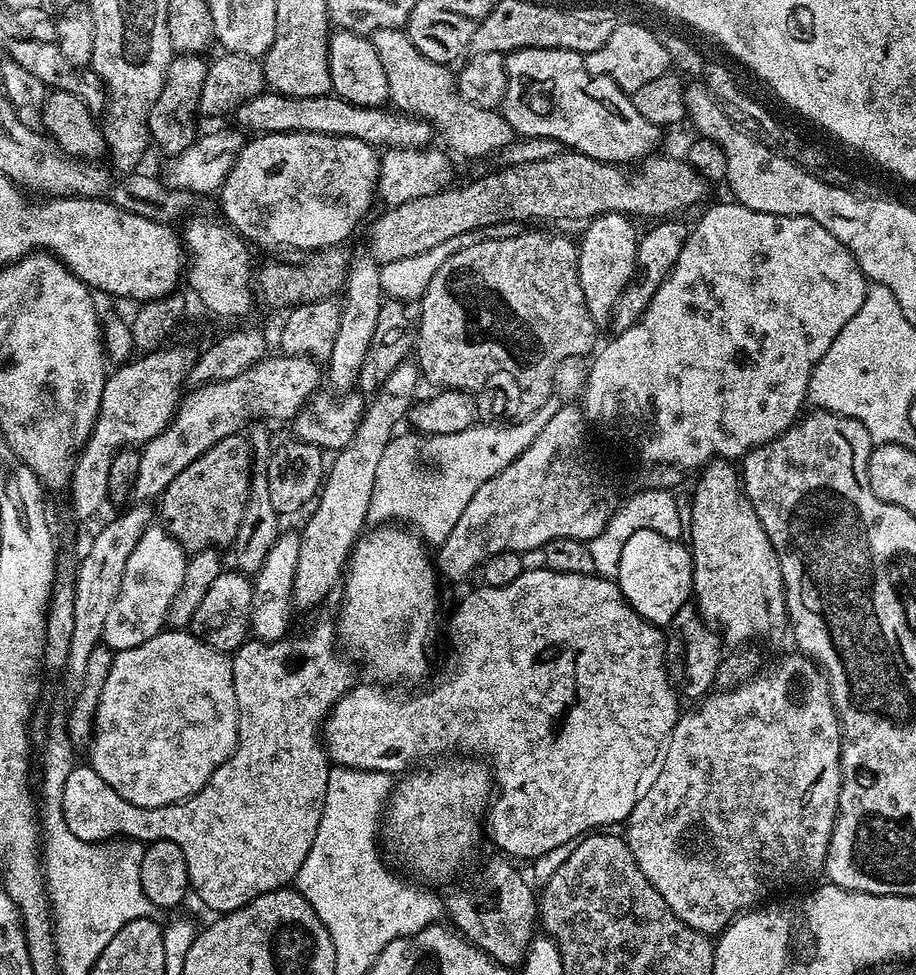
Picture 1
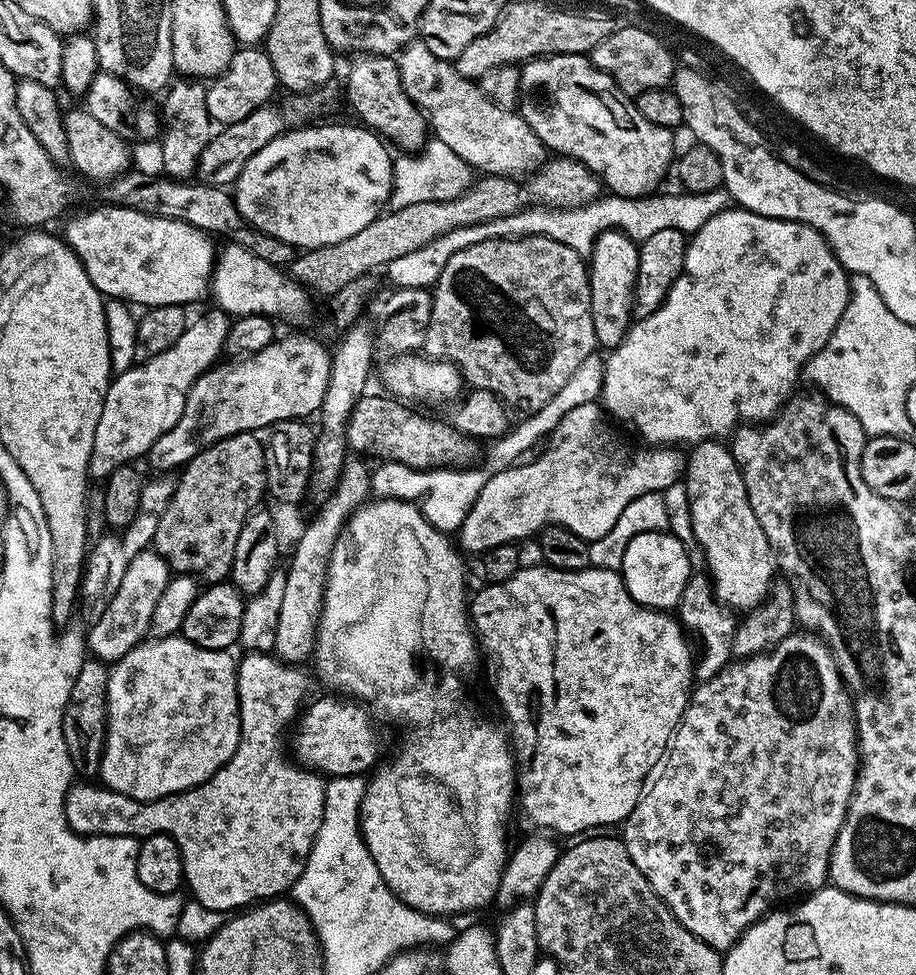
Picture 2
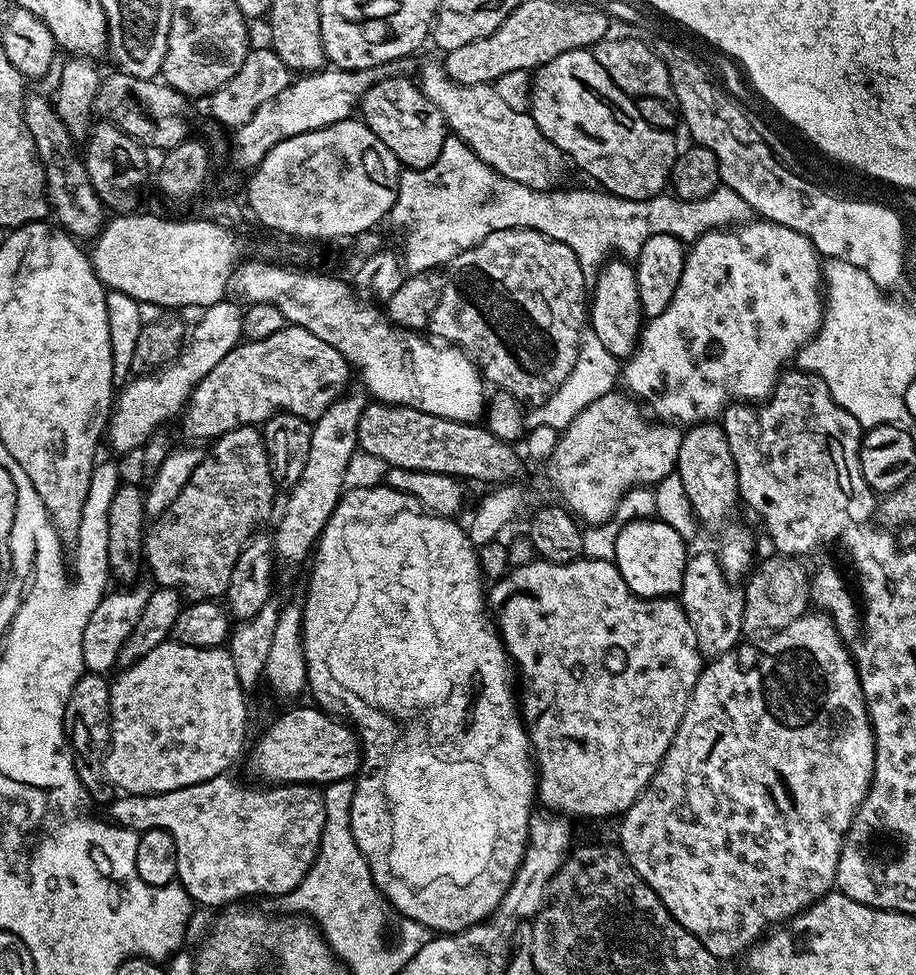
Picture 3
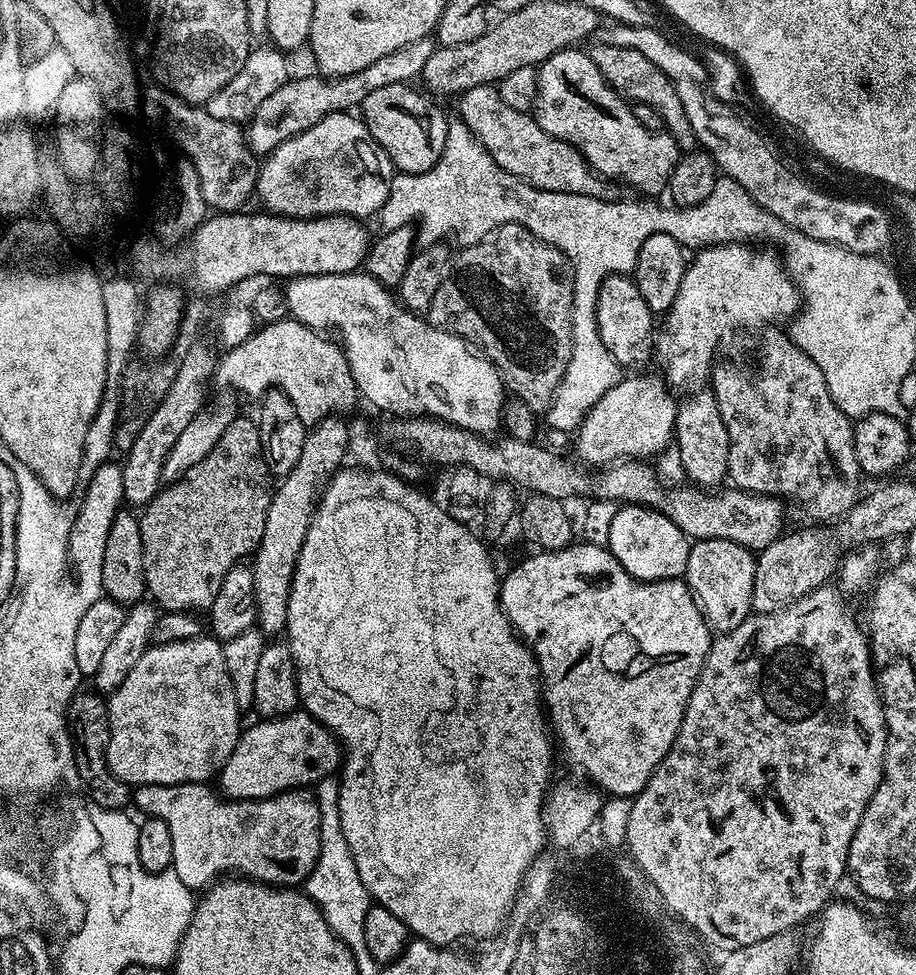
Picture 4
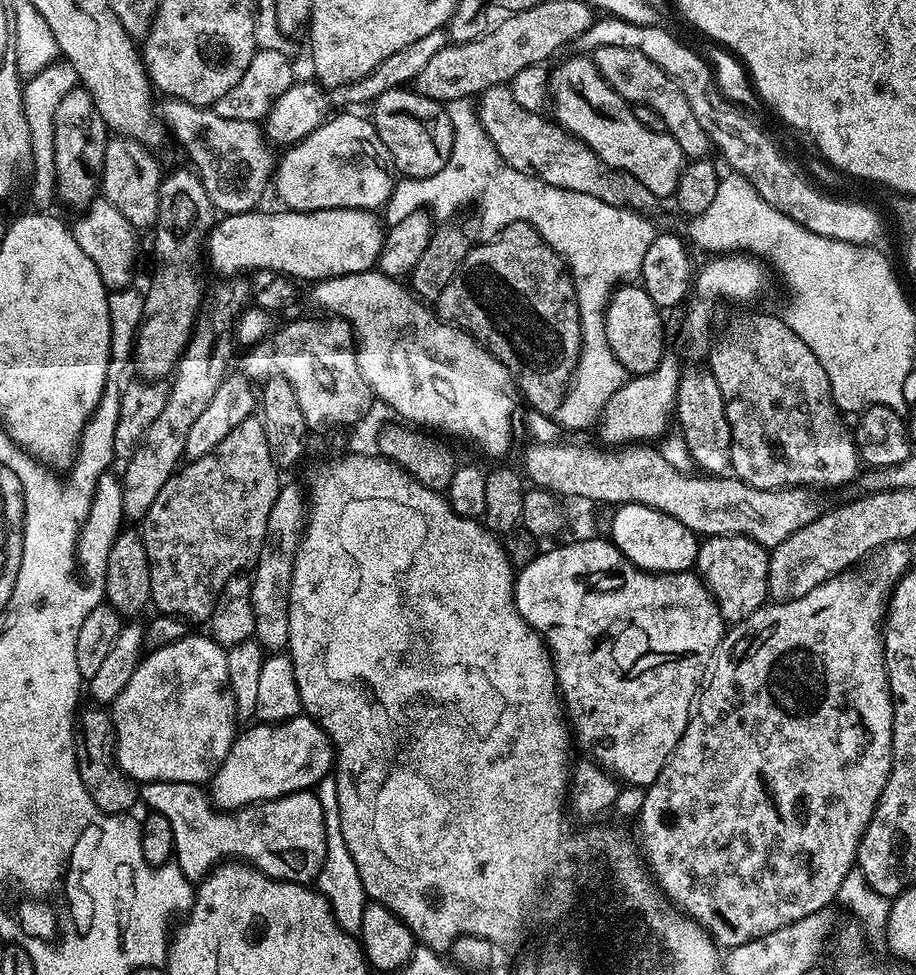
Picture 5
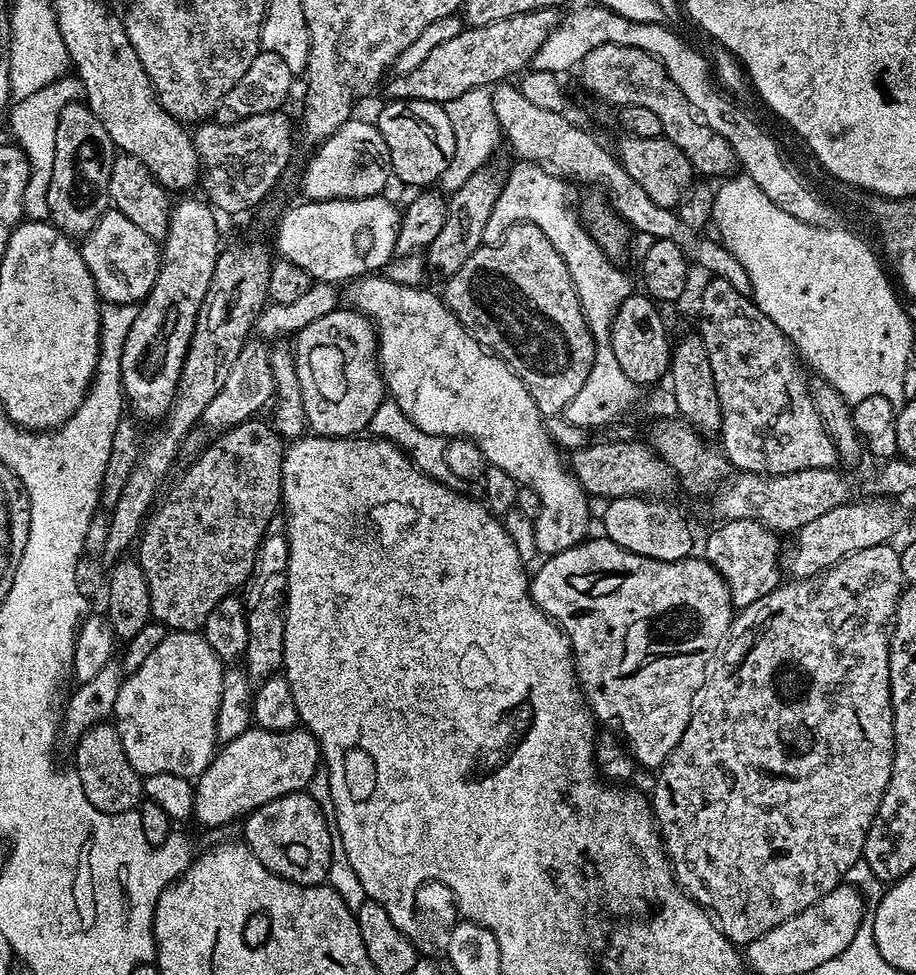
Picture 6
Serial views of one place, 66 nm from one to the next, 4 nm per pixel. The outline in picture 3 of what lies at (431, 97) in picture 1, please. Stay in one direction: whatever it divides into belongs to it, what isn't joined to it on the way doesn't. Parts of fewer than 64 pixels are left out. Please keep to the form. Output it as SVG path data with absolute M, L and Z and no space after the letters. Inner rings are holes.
M439 59L421 66L418 83L420 89L426 94L426 98L434 102L434 106L440 111L447 131L462 142L466 142L466 146L470 146L470 150L474 150L474 154L478 154L478 158L482 158L482 162L489 164L495 172L502 174L508 180L532 188L535 192L546 192L559 185L556 183L564 176L565 154L562 150L558 150L558 146L554 146L554 142L544 137L542 130L538 130L531 112L515 112L506 106L492 84L456 84L446 74L444 65Z

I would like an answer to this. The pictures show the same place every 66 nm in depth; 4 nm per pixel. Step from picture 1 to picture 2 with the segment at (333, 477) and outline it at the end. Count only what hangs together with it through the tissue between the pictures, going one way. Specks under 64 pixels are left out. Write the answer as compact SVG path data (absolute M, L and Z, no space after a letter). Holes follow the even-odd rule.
M345 459L340 480L328 493L316 517L304 528L296 540L292 561L286 565L286 594L282 598L282 610L278 610L278 634L274 638L274 652L286 664L303 665L304 659L313 655L316 647L316 621L324 605L324 587L328 577L330 554L334 550L340 531L349 516L369 499L372 473L369 465L360 460Z

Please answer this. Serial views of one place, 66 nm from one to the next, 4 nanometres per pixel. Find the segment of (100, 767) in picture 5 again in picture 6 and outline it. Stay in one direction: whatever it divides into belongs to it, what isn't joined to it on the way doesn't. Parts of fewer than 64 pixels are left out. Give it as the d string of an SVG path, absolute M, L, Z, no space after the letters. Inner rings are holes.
M101 722L85 730L80 739L75 741L76 764L74 771L82 782L82 790L86 798L90 798L90 806L107 816L123 816L126 812L139 809L144 795L144 781L140 773L130 766L130 758L126 758L126 750L122 750L122 738L118 734L115 723Z

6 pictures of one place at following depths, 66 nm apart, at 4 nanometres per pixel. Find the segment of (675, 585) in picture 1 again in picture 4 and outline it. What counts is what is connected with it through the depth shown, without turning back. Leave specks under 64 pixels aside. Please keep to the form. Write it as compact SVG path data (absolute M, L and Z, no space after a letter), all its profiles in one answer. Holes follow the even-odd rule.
M628 504L619 507L606 547L635 580L651 581L683 577L692 544L682 529L663 512L651 507Z

